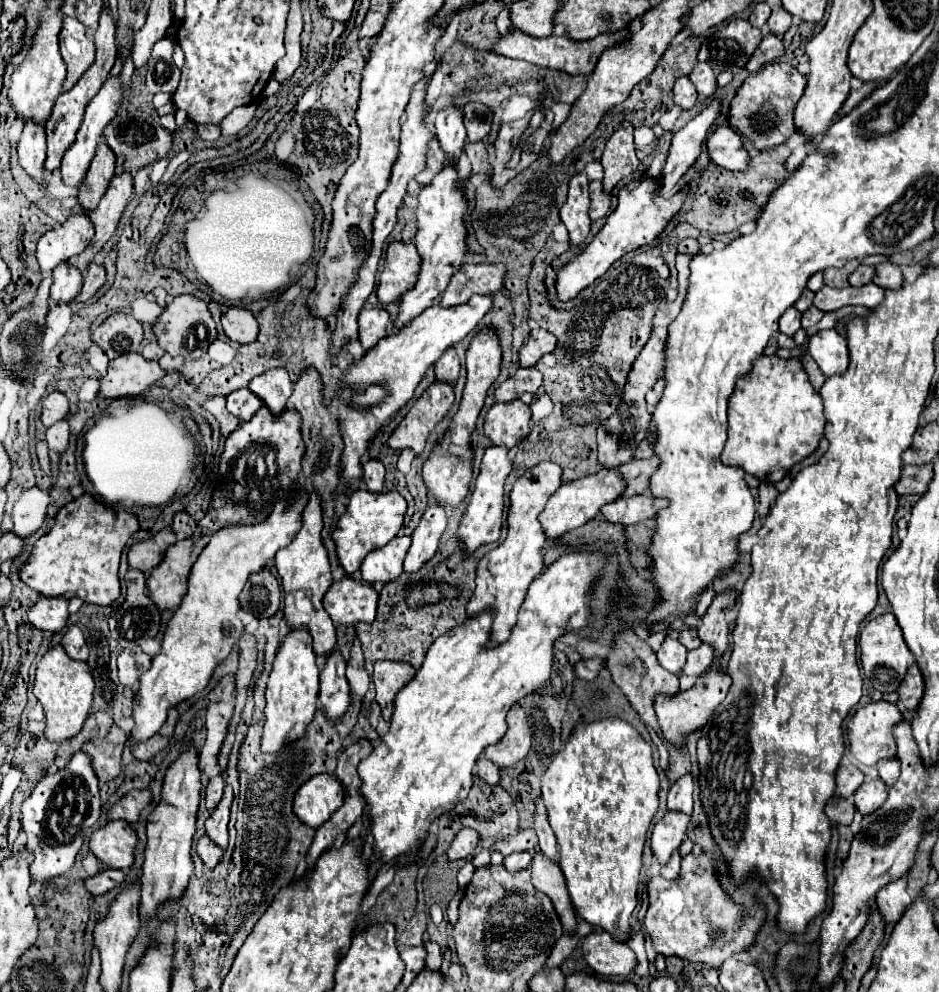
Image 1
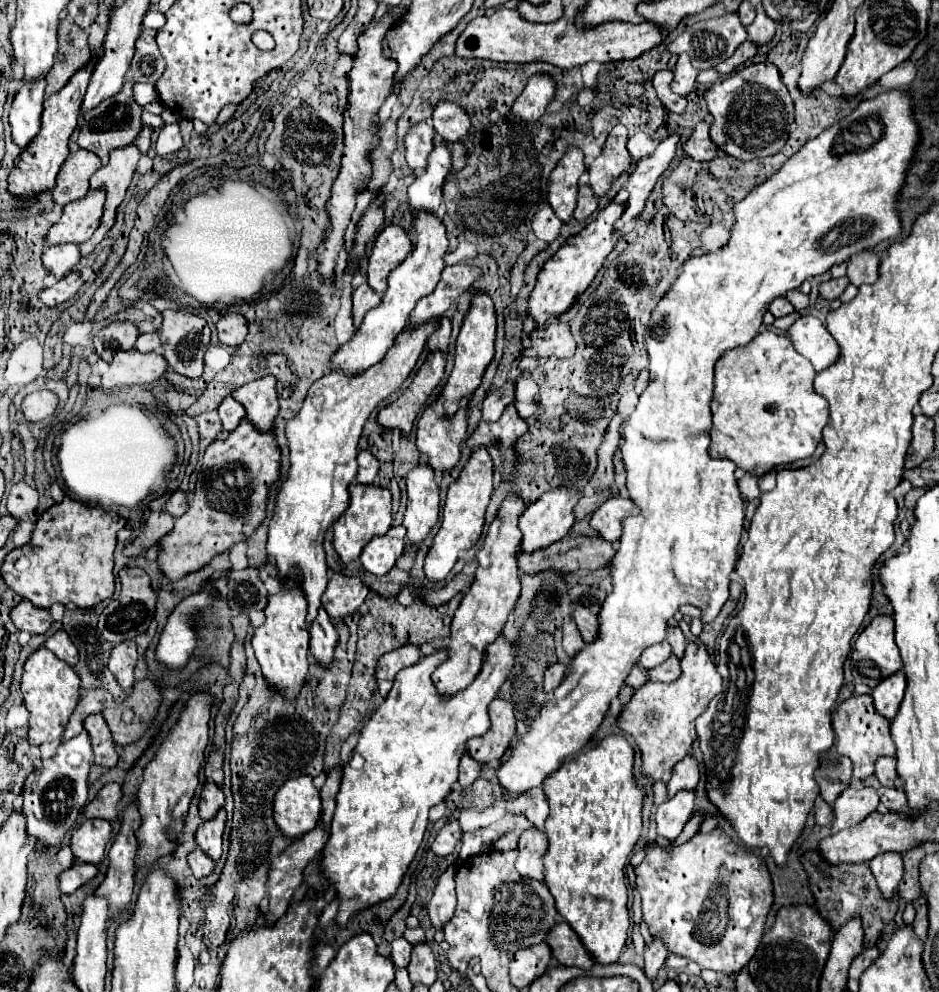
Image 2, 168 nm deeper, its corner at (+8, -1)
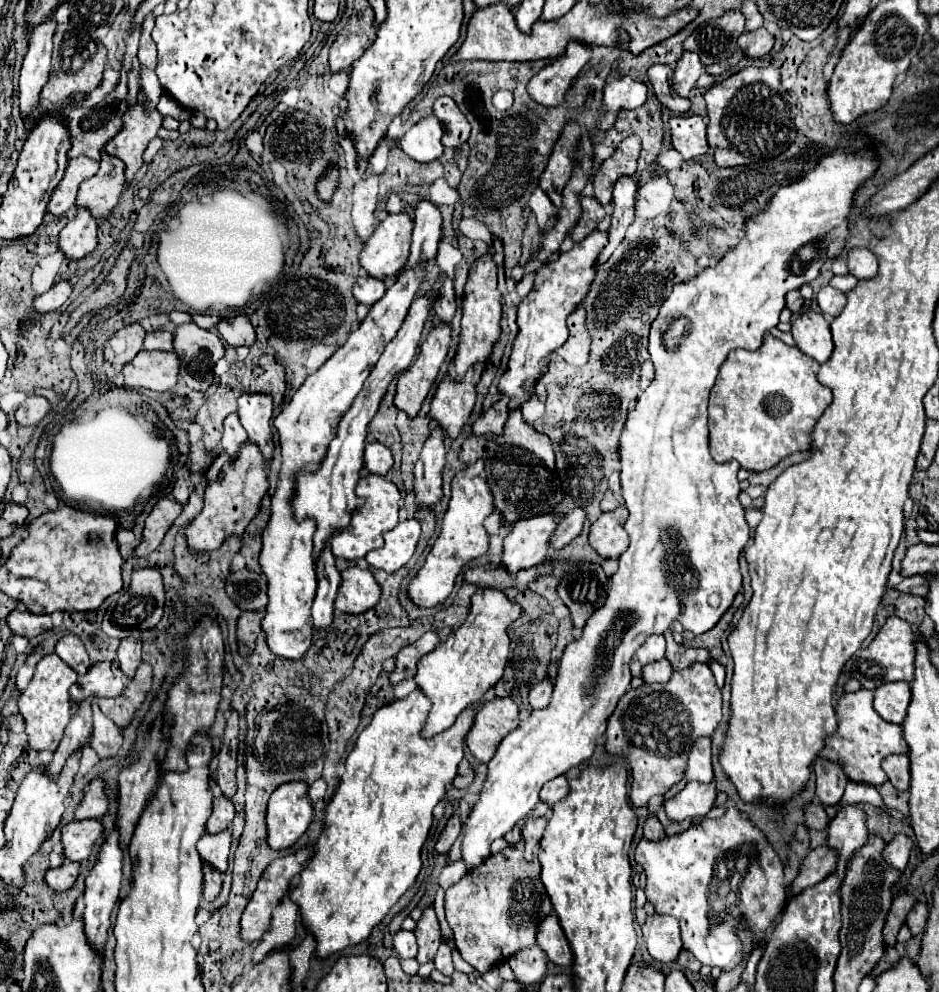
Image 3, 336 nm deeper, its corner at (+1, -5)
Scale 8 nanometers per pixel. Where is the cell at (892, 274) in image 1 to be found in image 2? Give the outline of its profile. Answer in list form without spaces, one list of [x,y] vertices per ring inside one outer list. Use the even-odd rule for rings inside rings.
[[[861,251],[859,255],[853,255],[847,261],[847,277],[857,287],[863,283],[875,283],[877,269],[879,269],[879,257],[873,251]]]

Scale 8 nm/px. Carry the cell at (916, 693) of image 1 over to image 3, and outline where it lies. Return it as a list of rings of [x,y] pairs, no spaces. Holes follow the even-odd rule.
[[[896,681],[876,689],[874,709],[884,721],[900,725],[906,717],[908,705],[910,705],[910,683]]]

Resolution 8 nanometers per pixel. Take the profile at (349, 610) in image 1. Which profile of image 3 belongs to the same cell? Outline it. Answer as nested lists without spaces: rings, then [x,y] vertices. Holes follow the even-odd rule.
[[[350,567],[342,571],[342,583],[334,603],[336,613],[358,615],[376,605],[380,599],[380,585],[368,567]]]

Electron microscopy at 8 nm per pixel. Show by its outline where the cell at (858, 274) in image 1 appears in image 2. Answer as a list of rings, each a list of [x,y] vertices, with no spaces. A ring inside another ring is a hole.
[[[841,277],[841,279],[829,279],[825,283],[819,285],[819,297],[825,299],[825,301],[835,301],[847,287],[849,279],[847,277]]]

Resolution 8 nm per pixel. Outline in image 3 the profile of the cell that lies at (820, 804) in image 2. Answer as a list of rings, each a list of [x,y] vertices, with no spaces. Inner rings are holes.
[[[812,803],[806,807],[806,825],[810,829],[818,829],[818,831],[824,831],[830,823],[830,817],[826,815],[824,807],[820,803]]]

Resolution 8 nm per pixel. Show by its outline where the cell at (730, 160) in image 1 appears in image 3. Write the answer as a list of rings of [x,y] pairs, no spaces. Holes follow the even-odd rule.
[[[684,115],[682,117],[672,117],[670,131],[672,131],[672,145],[674,149],[688,161],[700,155],[706,155],[710,145],[706,139],[706,121],[700,115]]]

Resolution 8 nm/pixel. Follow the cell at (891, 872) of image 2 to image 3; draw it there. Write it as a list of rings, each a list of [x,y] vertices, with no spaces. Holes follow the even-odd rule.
[[[896,835],[884,849],[882,857],[884,861],[898,869],[898,871],[904,871],[906,869],[906,863],[908,863],[908,857],[910,857],[910,849],[912,849],[912,841],[906,837],[906,835]]]

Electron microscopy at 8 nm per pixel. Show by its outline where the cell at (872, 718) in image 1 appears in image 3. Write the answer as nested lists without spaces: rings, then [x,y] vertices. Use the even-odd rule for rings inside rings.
[[[860,689],[858,693],[844,693],[836,705],[838,731],[828,737],[826,747],[822,749],[822,757],[832,761],[842,761],[844,771],[852,781],[882,785],[888,777],[880,767],[880,761],[888,755],[906,755],[908,747],[902,739],[902,727],[886,723],[872,707],[874,691]]]

